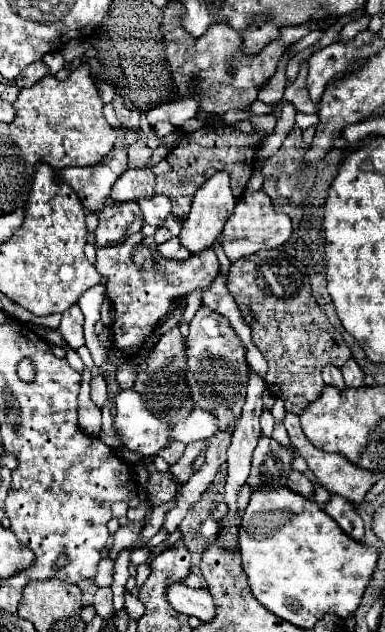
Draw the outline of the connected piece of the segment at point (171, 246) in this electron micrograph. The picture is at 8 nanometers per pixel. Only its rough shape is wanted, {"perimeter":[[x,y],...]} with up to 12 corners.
{"perimeter":[[179,238],[159,244],[157,250],[167,260],[187,260],[191,252],[181,248]]}

